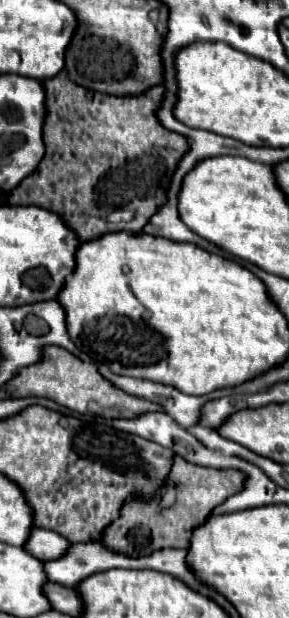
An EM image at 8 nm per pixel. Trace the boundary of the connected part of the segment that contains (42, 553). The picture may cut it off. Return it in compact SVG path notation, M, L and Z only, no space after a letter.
M33 528L27 542L23 544L23 550L29 552L31 556L37 556L39 560L55 560L63 556L67 548L69 548L67 538L43 528Z

